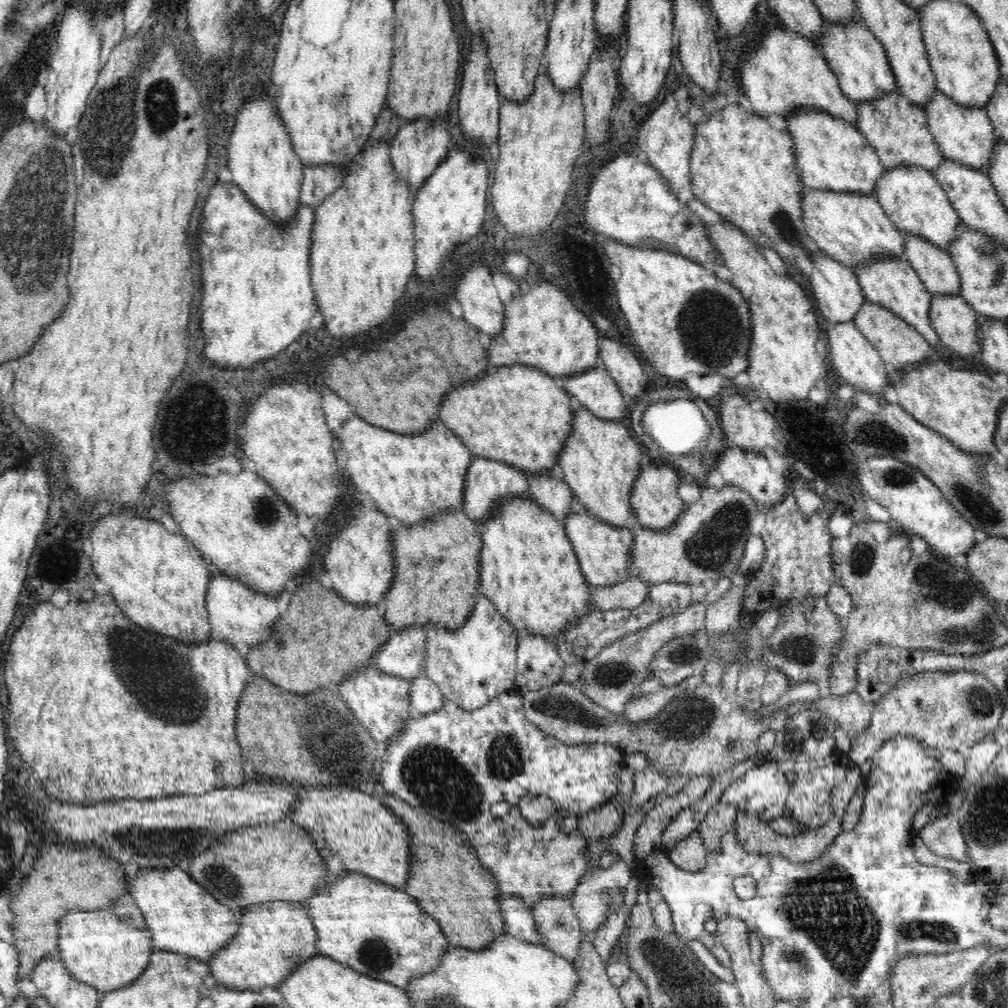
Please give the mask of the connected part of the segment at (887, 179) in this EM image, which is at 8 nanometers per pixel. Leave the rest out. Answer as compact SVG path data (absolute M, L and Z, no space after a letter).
M898 165L886 169L883 176L877 180L874 197L878 199L887 217L900 232L916 234L940 250L947 251L952 246L952 240L960 234L960 227L964 226L948 200L945 190L931 171L924 167Z

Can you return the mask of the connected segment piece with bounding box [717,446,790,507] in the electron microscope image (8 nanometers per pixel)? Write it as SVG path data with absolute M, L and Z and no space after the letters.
M740 446L726 448L720 454L717 471L728 485L740 487L752 495L758 505L767 502L772 507L790 492L784 476L776 478L764 455Z

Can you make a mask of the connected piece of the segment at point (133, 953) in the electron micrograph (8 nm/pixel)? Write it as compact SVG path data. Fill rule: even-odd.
M106 909L93 911L76 911L71 912L70 914L67 914L66 916L60 918L59 939L57 948L58 948L57 957L62 959L64 966L69 970L69 973L76 980L79 980L79 982L82 982L86 985L96 988L96 990L98 990L100 993L105 993L112 990L120 990L120 988L130 986L132 982L135 982L136 978L138 978L144 972L144 970L146 970L146 967L148 966L149 963L151 952L156 950L154 946L150 945L150 937L143 930L140 930L135 926L128 924L128 922L126 922L126 919L122 919L116 913Z

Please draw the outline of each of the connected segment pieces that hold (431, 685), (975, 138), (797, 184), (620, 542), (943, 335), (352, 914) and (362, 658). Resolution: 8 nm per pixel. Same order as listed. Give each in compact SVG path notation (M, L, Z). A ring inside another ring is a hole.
M418 675L410 679L409 683L410 717L420 718L422 714L432 714L440 710L446 698L433 680Z
M937 90L931 94L927 105L922 109L926 113L928 128L933 133L944 157L987 172L991 163L993 146L999 139L995 137L995 128L984 108L958 104Z
M730 104L710 112L706 122L695 124L694 144L690 153L692 192L702 204L722 214L726 221L738 227L755 244L764 240L780 244L780 257L796 264L802 273L812 270L812 254L822 252L816 242L806 234L803 220L803 188L795 167L794 143L788 131L773 128L762 115L749 114L742 105Z
M577 498L567 515L566 520L562 520L562 525L578 557L588 586L591 588L610 586L632 577L630 567L634 535L631 528L616 527L600 521L585 509Z
M952 294L932 295L929 317L934 332L949 350L980 360L978 314L964 298Z
M342 873L337 879L316 889L304 904L317 932L318 954L386 984L405 989L413 978L431 973L440 966L441 957L449 948L449 940L439 922L425 913L412 895L360 873Z
M315 578L297 585L292 592L288 612L275 622L273 637L250 647L245 661L257 676L299 695L314 693L320 687L335 690L353 670L374 665L371 664L373 654L387 641L392 630L384 620L381 608L346 602L334 589L322 586Z

